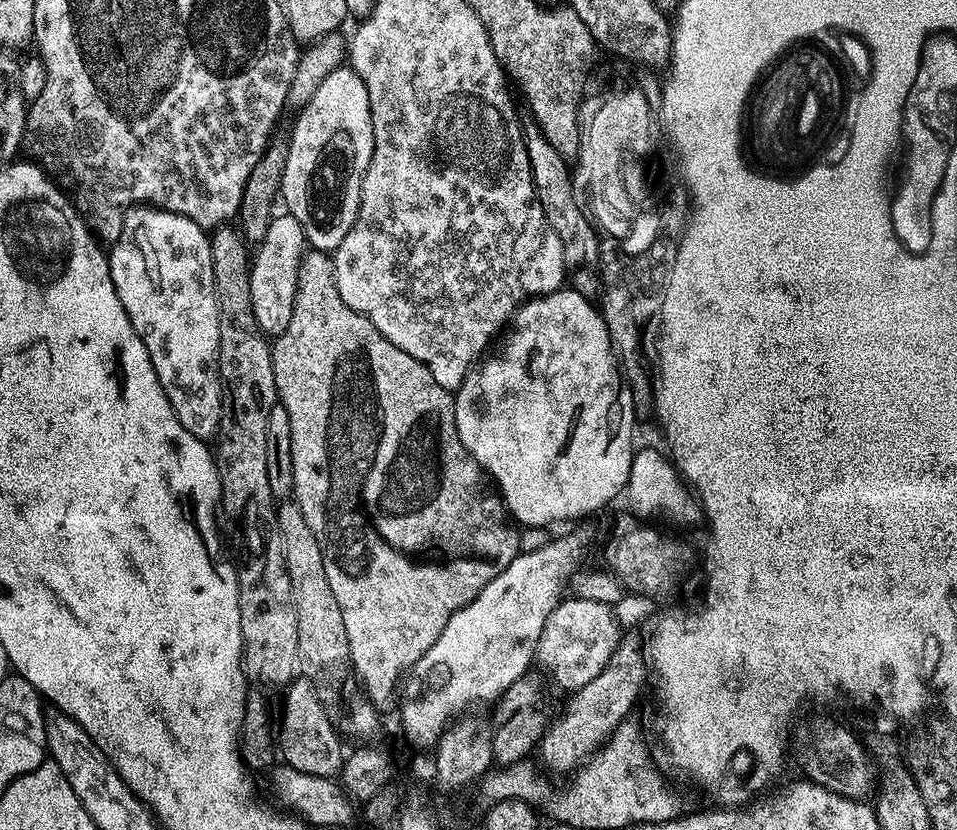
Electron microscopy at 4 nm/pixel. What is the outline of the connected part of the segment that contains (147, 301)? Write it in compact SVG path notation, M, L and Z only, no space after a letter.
M153 206L130 208L127 214L124 215L124 225L120 231L120 237L116 239L115 244L111 245L108 265L112 268L114 290L118 290L118 298L122 302L134 330L138 334L138 338L142 338L142 342L150 354L154 374L158 374L158 382L162 382L162 390L166 394L166 398L170 398L170 406L174 410L178 422L182 422L182 426L186 426L186 430L190 430L190 434L194 434L199 440L207 441L209 438L215 437L216 427L220 424L220 415L222 414L222 389L220 387L220 367L218 366L220 315L218 314L218 298L214 286L214 270L210 258L209 233L198 227L194 222L190 222L190 218L179 216L173 212L166 212L163 208Z

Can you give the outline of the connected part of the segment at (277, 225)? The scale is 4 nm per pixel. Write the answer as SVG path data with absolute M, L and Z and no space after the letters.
M291 214L273 215L266 234L258 242L254 259L250 264L250 298L254 306L254 318L260 331L269 338L280 336L290 326L290 314L294 314L294 294L298 282L298 266L306 251L304 231Z

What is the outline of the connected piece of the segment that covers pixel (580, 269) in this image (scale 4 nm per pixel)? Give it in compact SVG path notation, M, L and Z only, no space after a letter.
M525 119L522 127L526 158L530 158L530 174L536 197L550 230L554 230L554 234L558 234L558 242L562 242L562 262L567 283L578 294L589 298L595 297L596 290L600 290L602 286L600 269L597 268L600 240L589 215L583 213L575 202L576 192L572 189L573 169L566 157L558 154L558 150L554 150L550 142L546 142L546 134L542 134L535 120Z

